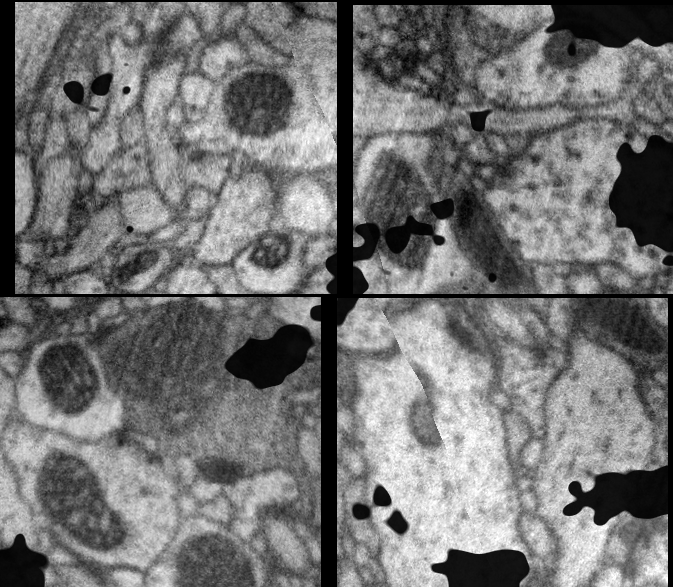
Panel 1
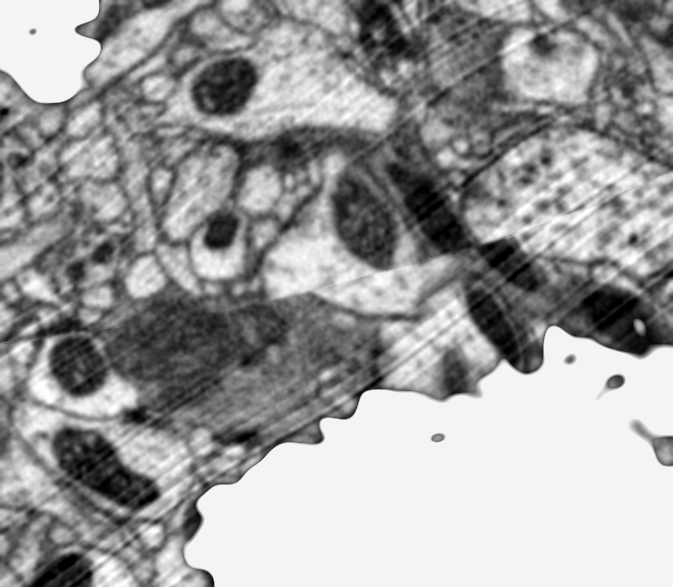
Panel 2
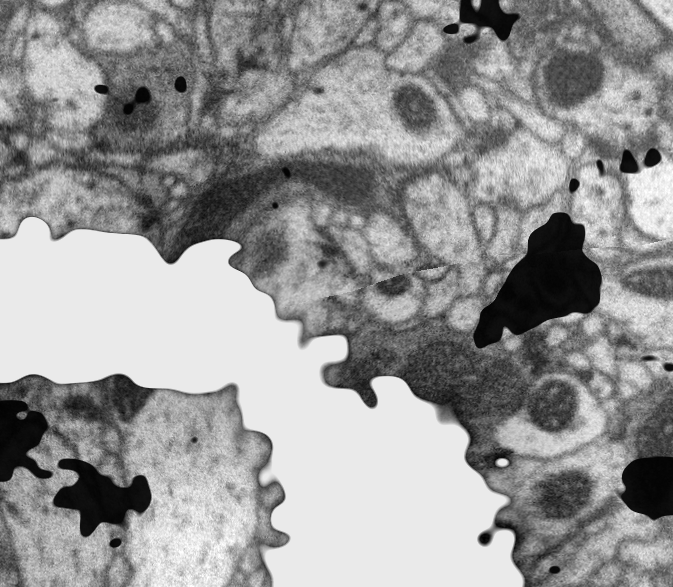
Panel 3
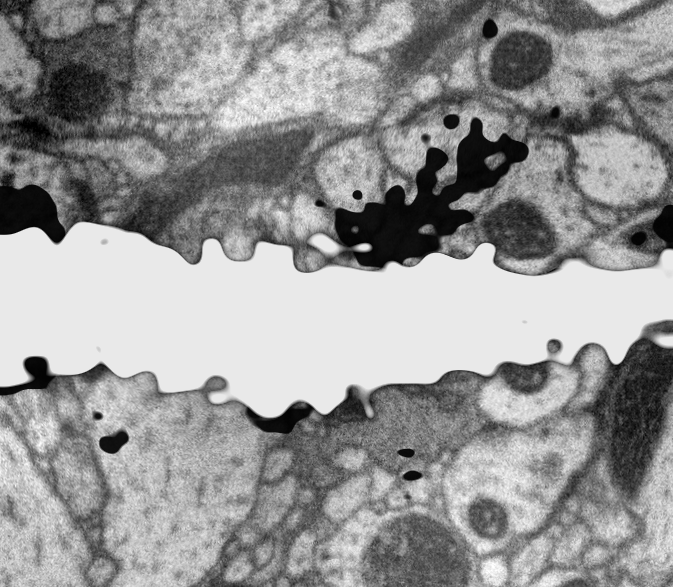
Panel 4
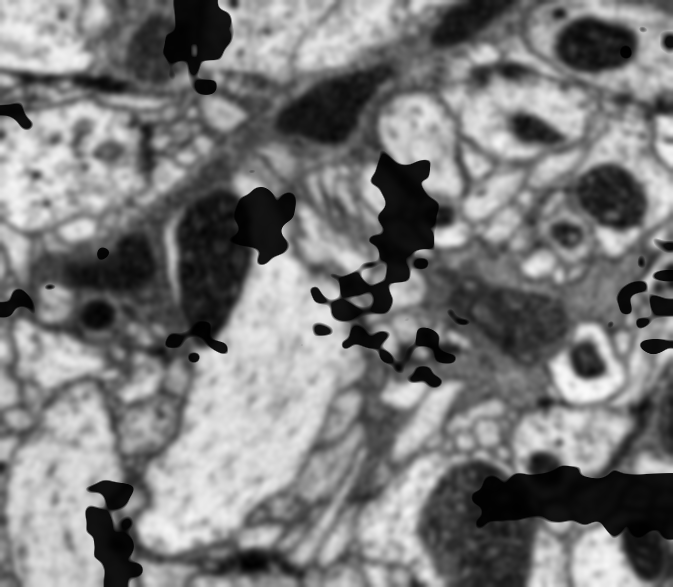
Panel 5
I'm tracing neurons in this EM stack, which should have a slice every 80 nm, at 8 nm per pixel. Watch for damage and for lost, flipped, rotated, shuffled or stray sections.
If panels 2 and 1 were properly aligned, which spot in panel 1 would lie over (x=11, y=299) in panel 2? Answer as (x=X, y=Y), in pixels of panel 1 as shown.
(x=32, y=306)

